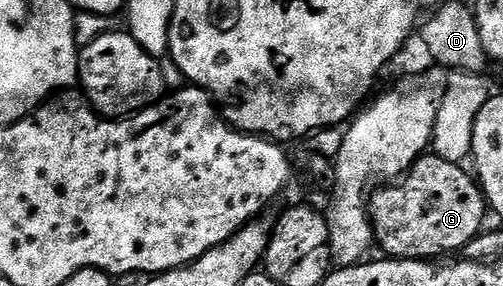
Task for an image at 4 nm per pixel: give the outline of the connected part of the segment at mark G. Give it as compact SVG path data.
M424 154L414 161L411 171L400 182L381 186L367 200L369 221L373 225L376 247L382 248L386 257L394 260L427 260L445 258L448 252L460 253L469 243L480 236L487 216L487 201L481 185L472 175L464 172L461 164L452 164L436 154Z

